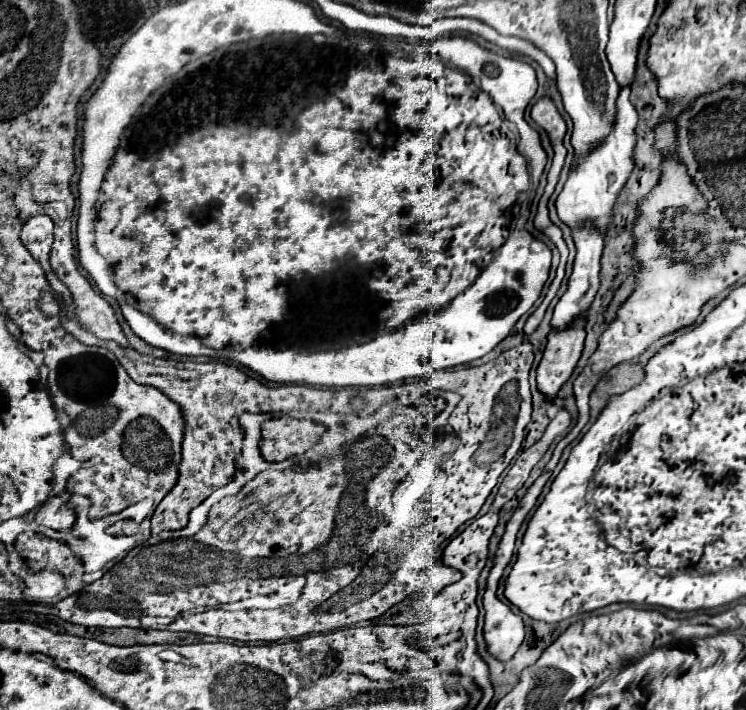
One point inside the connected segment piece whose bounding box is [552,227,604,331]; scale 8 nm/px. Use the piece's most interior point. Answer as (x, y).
(585, 281)

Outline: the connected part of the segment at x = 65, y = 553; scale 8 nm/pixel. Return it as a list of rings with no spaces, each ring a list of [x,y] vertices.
[[[20,535],[16,539],[16,549],[28,561],[30,571],[40,571],[40,569],[52,567],[52,569],[60,569],[66,575],[66,587],[58,599],[64,599],[72,593],[84,589],[92,581],[100,579],[104,573],[104,571],[98,571],[98,573],[86,575],[82,569],[82,563],[72,555],[72,551],[68,549],[66,543],[54,541],[54,539],[42,537],[42,535]]]

